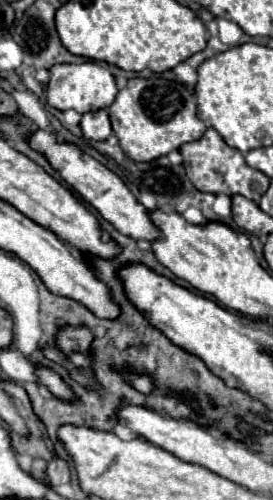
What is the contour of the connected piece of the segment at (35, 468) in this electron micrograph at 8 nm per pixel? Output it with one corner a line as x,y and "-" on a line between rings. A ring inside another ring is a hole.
34,459
32,469
30,469
30,475
34,479
38,479
40,483
46,483
46,461
44,459

